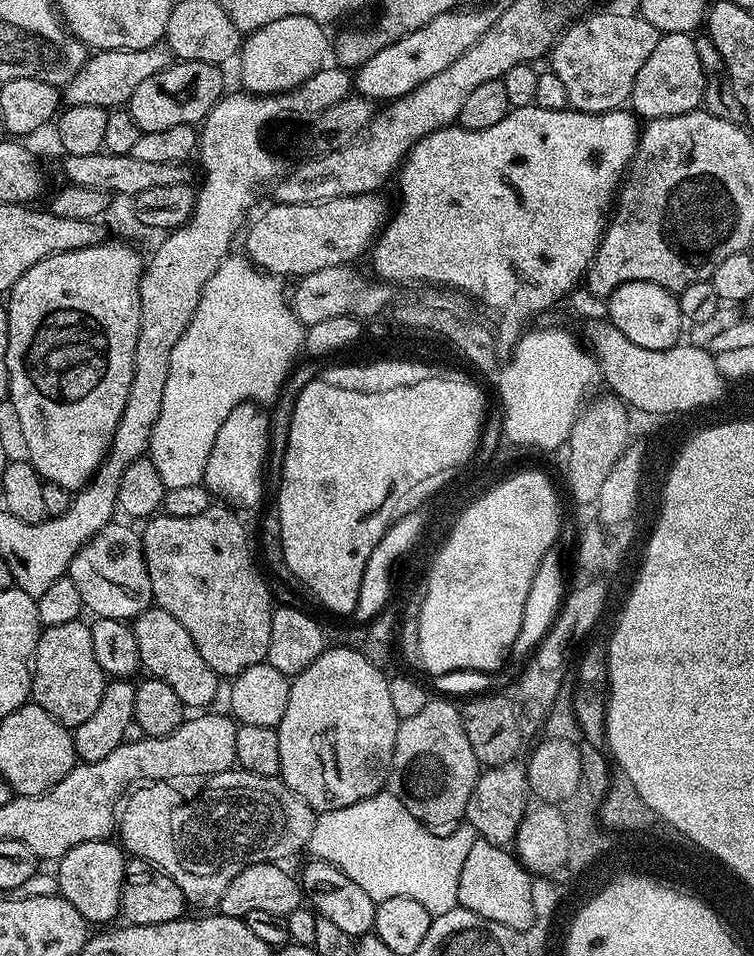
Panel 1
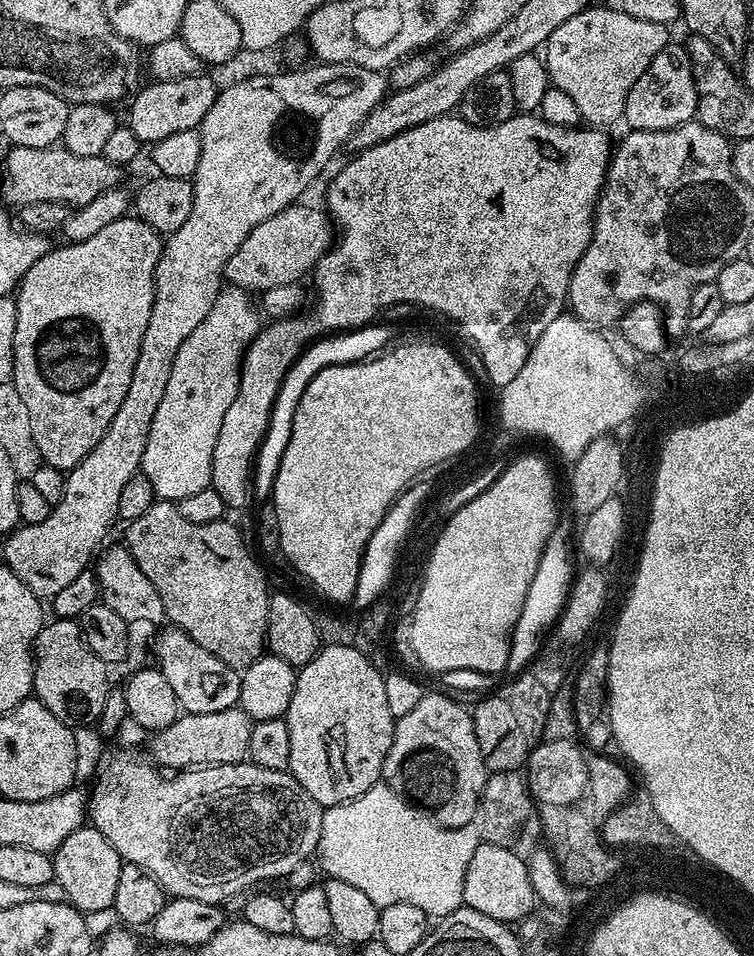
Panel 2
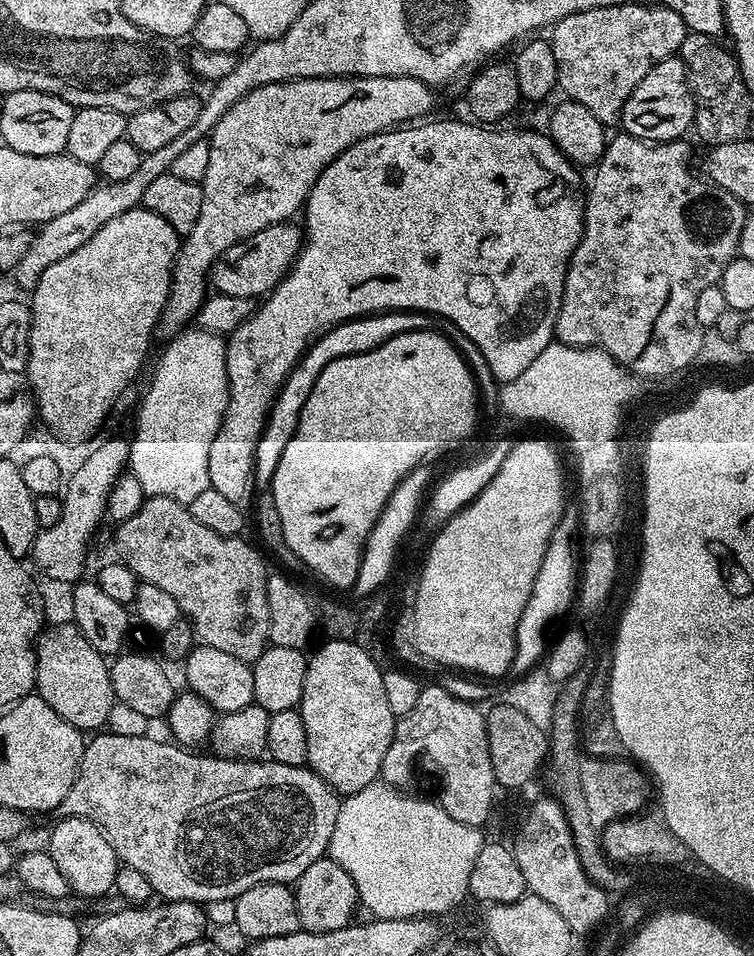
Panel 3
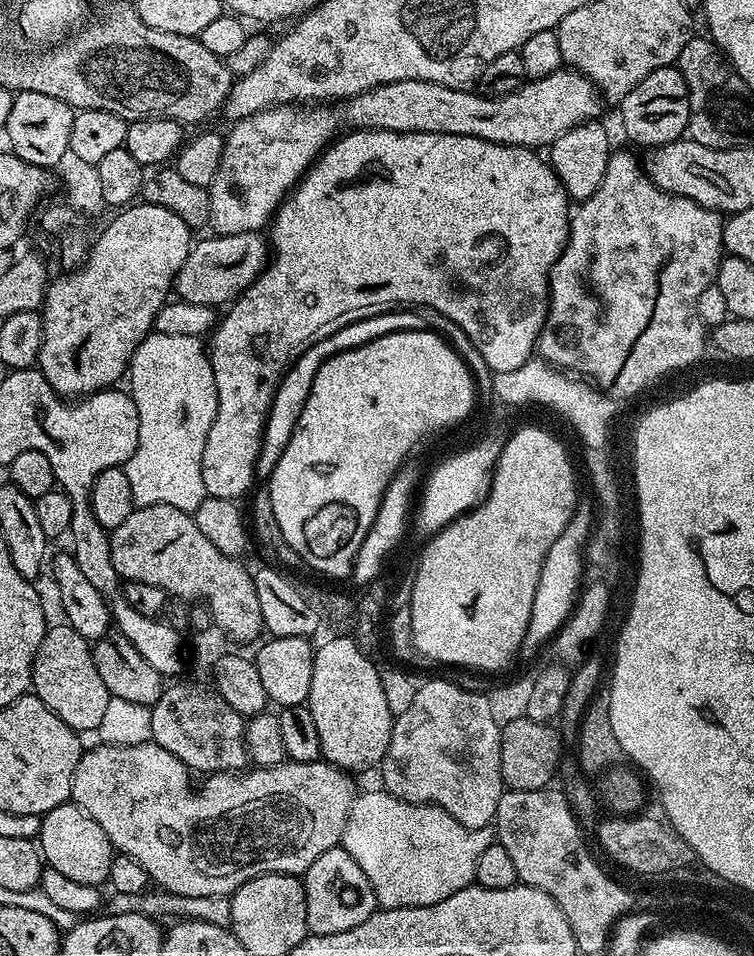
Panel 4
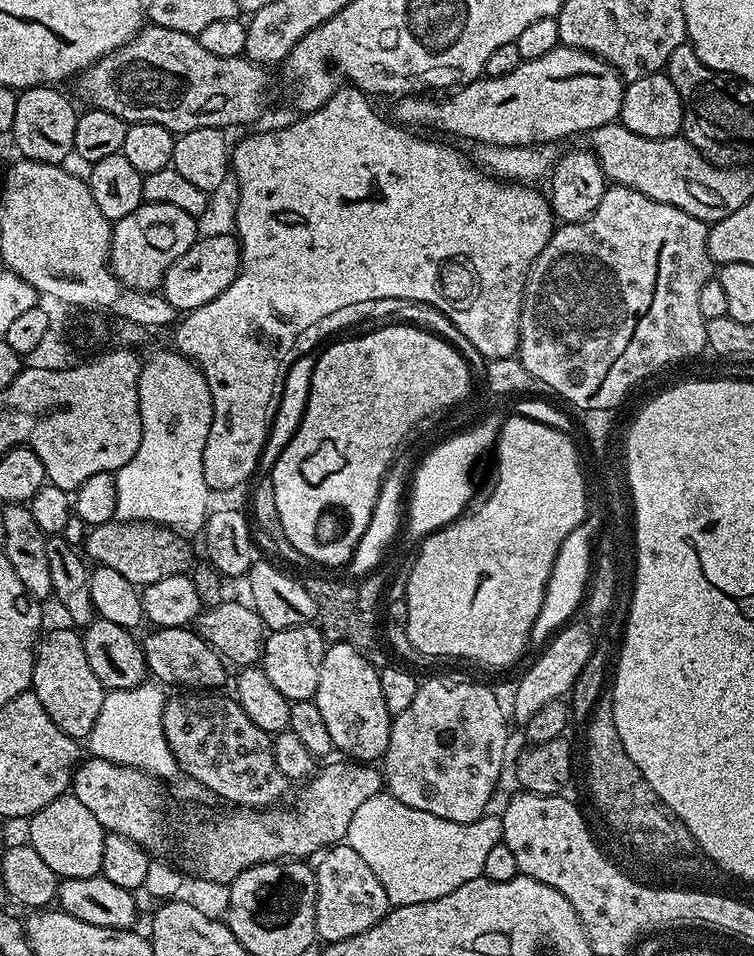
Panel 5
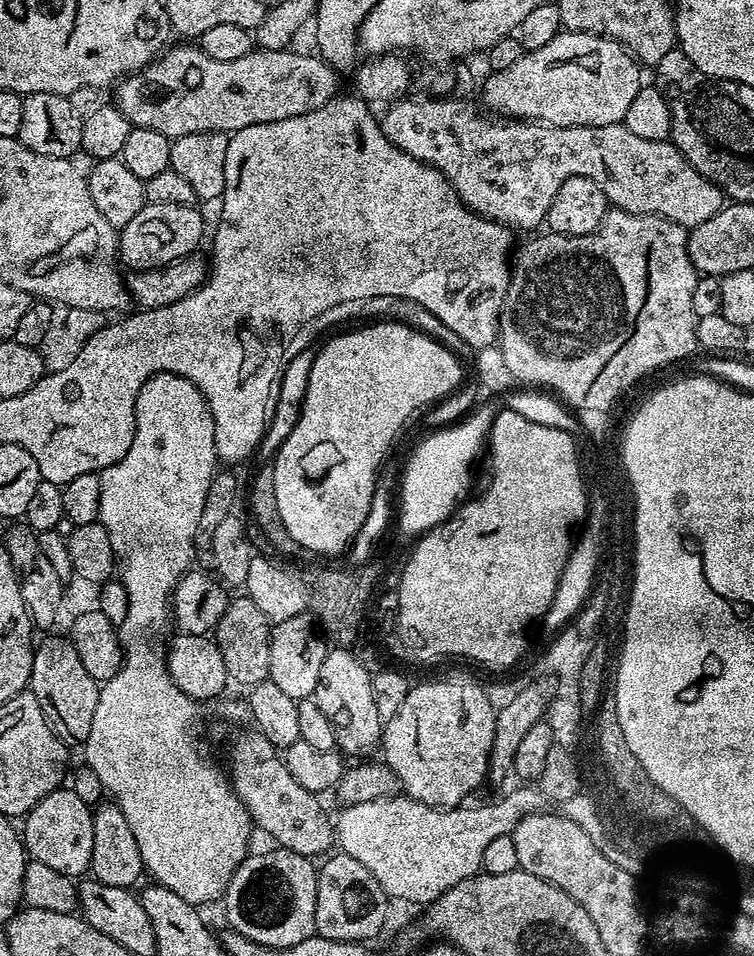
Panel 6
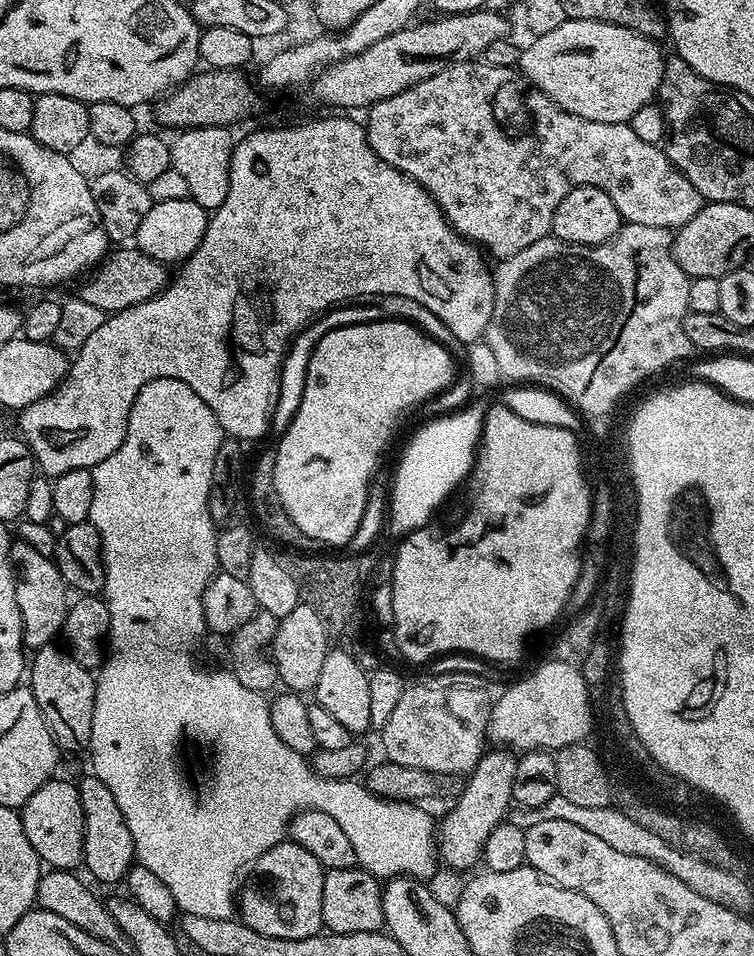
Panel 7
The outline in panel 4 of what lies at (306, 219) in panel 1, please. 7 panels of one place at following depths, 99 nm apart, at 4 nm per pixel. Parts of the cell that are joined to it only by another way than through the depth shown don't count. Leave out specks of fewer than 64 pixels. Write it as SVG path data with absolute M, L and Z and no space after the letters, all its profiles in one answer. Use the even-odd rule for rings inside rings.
M243 232L229 236L209 235L209 240L197 239L178 270L174 292L179 299L195 304L231 305L260 277L270 259L270 244L260 232Z

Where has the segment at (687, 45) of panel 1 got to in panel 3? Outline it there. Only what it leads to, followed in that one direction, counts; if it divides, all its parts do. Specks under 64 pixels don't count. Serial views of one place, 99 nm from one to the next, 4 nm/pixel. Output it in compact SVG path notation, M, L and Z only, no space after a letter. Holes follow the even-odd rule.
M675 55L658 62L658 66L654 66L638 86L634 86L634 94L626 98L620 124L627 135L649 142L663 142L681 139L684 131L693 127L695 118L696 103L688 84L688 71L679 55Z

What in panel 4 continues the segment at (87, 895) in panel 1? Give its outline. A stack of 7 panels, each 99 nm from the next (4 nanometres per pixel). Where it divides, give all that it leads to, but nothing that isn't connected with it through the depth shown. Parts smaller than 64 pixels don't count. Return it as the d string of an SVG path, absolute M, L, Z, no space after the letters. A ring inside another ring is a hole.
M69 802L44 813L38 847L45 865L73 882L100 886L108 879L114 855L110 838L106 838L106 830L102 830L102 826L98 826L98 822L94 822L94 818L90 818L90 814L83 812L77 804Z

